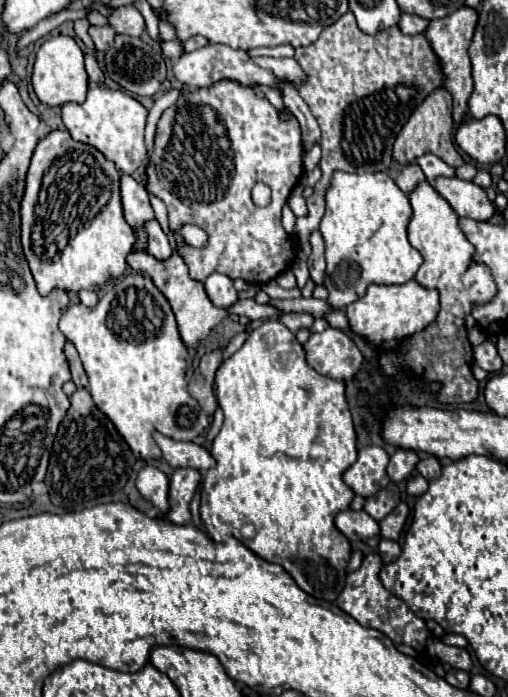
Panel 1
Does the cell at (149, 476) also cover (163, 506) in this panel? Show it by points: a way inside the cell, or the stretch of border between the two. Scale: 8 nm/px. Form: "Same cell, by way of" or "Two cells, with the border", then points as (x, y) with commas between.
Same cell, by way of (163, 486)

